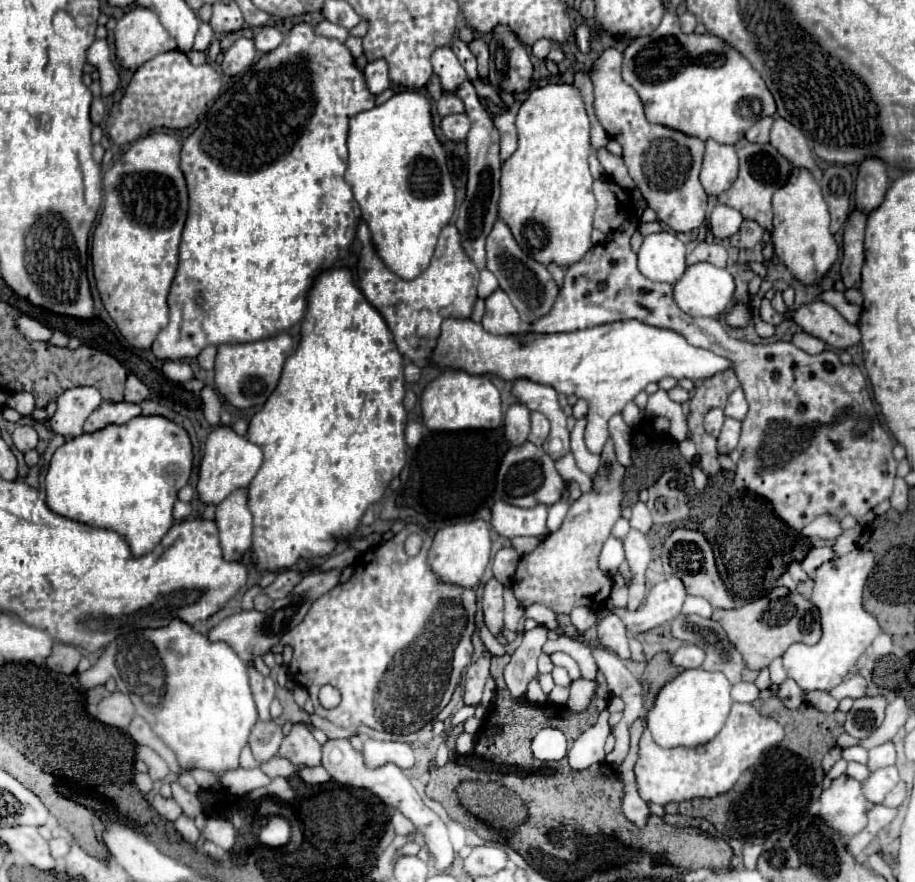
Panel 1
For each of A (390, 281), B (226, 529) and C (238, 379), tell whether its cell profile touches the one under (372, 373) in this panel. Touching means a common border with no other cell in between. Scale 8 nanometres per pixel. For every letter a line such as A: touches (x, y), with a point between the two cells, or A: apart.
A: touches (382, 318)
B: touches (251, 515)
C: touches (279, 378)

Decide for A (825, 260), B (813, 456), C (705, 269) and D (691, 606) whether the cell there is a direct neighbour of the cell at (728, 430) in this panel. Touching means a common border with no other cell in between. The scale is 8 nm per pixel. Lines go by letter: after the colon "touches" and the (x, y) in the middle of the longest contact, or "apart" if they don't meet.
A: apart
B: touches (740, 435)
C: apart
D: apart

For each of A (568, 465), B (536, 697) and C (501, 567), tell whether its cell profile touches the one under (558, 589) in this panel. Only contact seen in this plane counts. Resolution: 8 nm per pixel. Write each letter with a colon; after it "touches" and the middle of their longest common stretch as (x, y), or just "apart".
A: touches (591, 487)
B: apart
C: touches (515, 570)

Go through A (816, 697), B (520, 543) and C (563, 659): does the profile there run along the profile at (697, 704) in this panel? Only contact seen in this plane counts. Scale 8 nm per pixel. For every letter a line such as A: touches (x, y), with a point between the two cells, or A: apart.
A: apart
B: apart
C: apart

